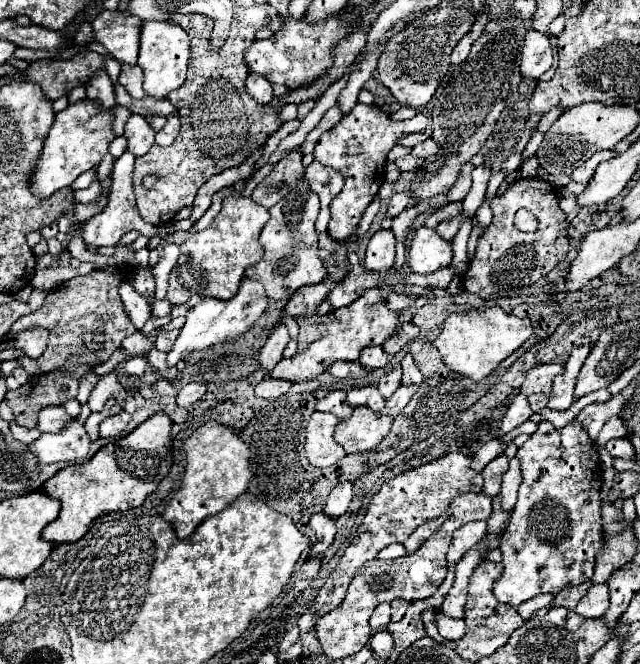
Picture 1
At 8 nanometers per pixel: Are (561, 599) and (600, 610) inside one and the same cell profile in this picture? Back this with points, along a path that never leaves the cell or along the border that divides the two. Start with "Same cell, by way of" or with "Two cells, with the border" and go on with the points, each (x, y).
Two cells, with the border (574, 609), (578, 605), (578, 602), (580, 602), (580, 600), (584, 597), (584, 594), (586, 594), (586, 592), (592, 587), (593, 583)

